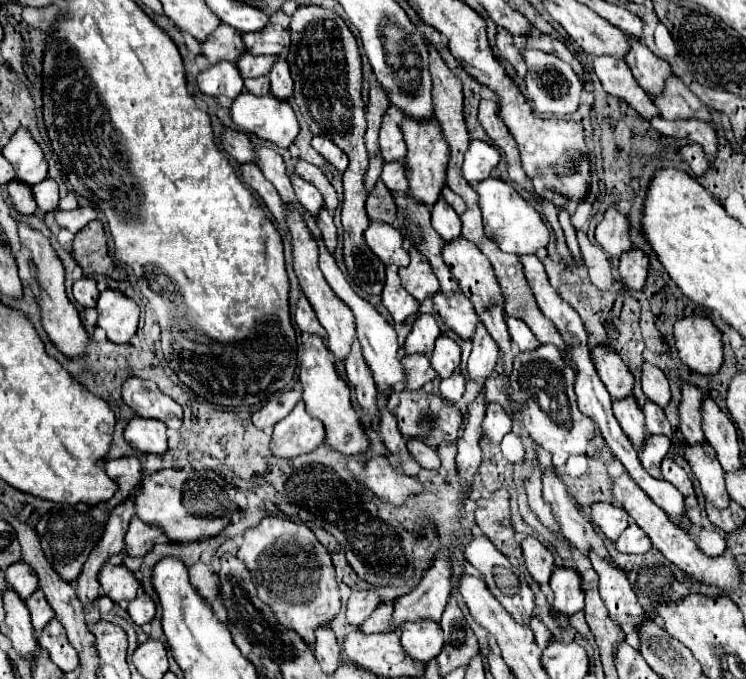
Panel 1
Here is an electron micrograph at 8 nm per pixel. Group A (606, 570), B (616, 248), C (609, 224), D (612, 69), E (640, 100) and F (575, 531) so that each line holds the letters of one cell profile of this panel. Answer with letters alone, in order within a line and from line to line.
A
B C
D E
F

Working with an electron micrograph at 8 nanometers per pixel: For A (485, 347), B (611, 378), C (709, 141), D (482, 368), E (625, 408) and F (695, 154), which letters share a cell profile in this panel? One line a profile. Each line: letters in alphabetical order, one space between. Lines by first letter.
A D
B
C
E
F

